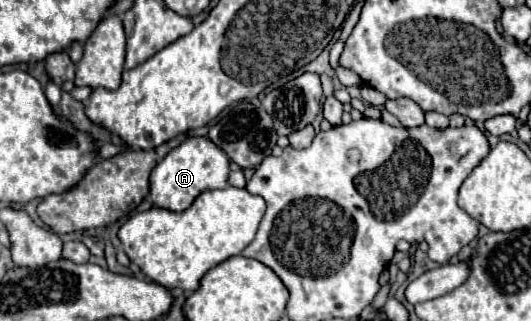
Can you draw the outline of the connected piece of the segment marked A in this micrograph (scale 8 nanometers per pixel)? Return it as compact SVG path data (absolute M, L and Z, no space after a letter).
M188 137L174 147L162 161L156 163L150 175L150 199L156 207L168 211L184 211L192 201L208 189L222 189L228 185L230 161L208 137Z

